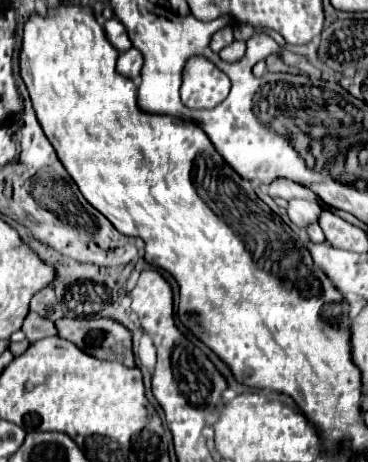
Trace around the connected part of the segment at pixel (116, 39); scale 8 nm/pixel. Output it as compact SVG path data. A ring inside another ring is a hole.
M111 18L105 22L107 26L107 38L111 38L111 44L117 48L117 50L129 50L131 48L131 40L127 36L127 30L125 26L117 20L117 18Z

